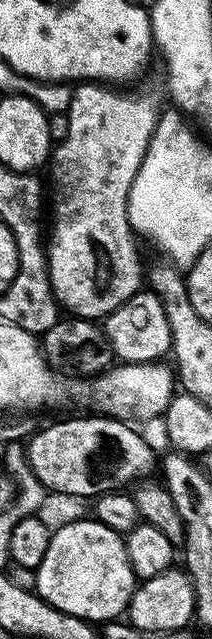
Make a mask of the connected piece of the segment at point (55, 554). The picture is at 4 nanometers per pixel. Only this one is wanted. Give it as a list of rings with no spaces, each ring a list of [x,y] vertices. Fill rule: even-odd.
[[[95,518],[89,520],[73,520],[61,529],[54,531],[49,537],[49,545],[43,554],[43,562],[35,570],[38,596],[71,616],[77,616],[88,622],[104,622],[116,620],[128,609],[129,599],[133,597],[135,577],[131,570],[131,562],[127,558],[127,550],[122,533],[103,526]]]

